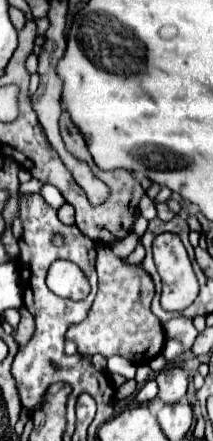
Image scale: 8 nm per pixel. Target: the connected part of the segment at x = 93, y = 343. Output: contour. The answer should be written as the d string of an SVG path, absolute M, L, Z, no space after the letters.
M112 250L98 252L98 294L96 300L80 324L74 324L66 332L66 340L76 342L82 356L124 356L136 364L146 364L156 358L166 342L160 320L152 314L150 302L154 298L154 284L142 266L128 266Z

